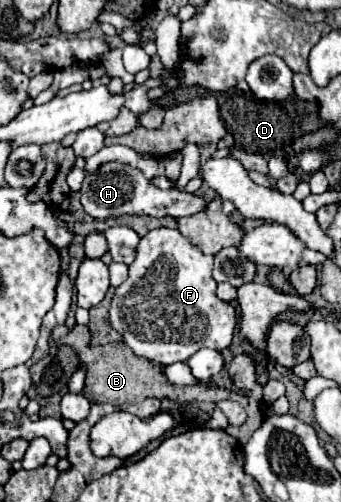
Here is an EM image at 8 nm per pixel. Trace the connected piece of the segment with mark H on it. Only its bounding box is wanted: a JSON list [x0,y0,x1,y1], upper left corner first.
[82,162,210,218]

